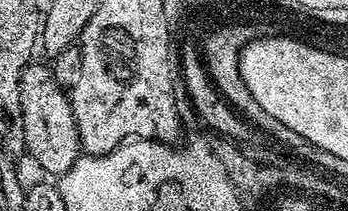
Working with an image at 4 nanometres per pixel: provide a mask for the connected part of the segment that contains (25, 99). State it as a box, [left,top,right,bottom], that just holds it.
[19,61,81,177]

